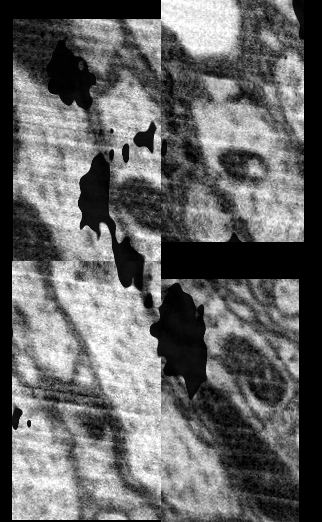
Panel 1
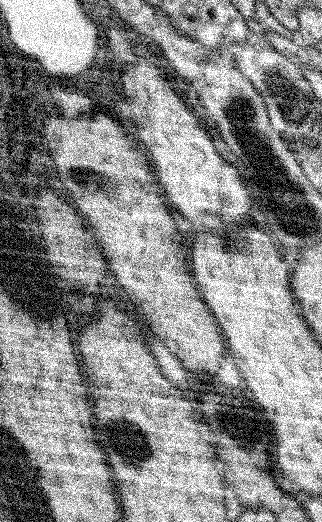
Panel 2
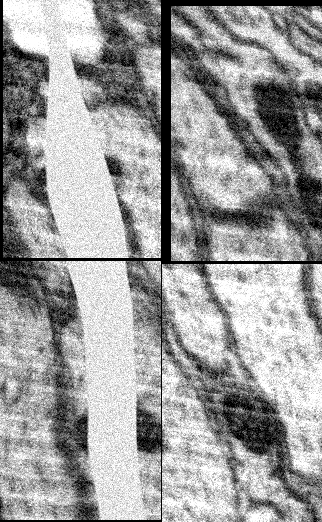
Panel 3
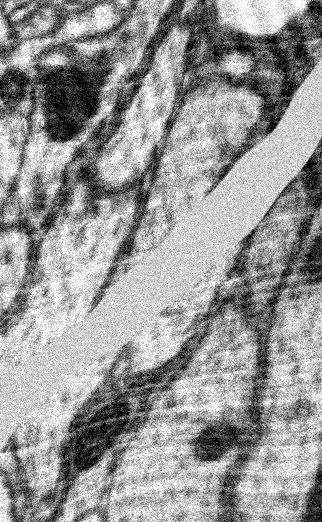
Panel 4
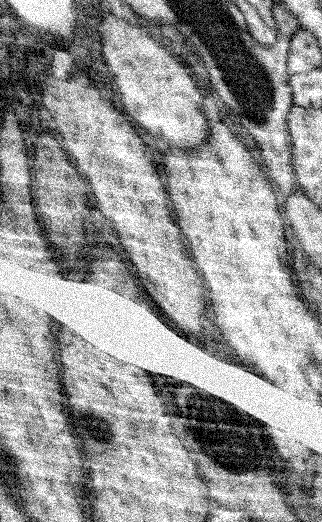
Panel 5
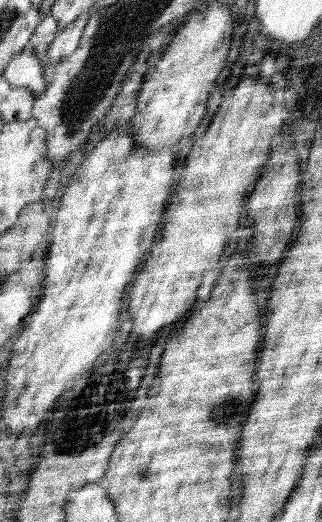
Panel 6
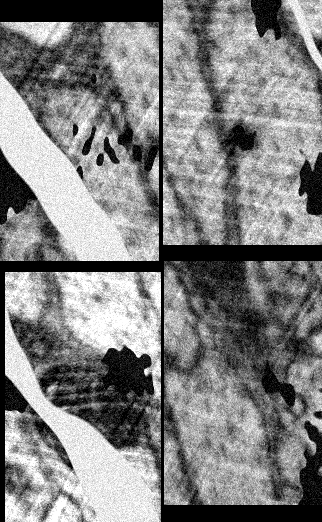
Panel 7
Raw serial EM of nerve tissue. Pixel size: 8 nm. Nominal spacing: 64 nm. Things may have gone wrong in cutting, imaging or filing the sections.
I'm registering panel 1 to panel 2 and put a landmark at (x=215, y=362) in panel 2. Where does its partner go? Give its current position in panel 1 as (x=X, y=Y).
(x=65, y=359)

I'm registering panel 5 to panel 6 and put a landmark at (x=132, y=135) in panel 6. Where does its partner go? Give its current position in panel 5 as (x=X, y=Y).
(x=198, y=118)

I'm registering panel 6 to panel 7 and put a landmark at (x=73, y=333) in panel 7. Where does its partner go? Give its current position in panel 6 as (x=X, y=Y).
(x=113, y=338)

